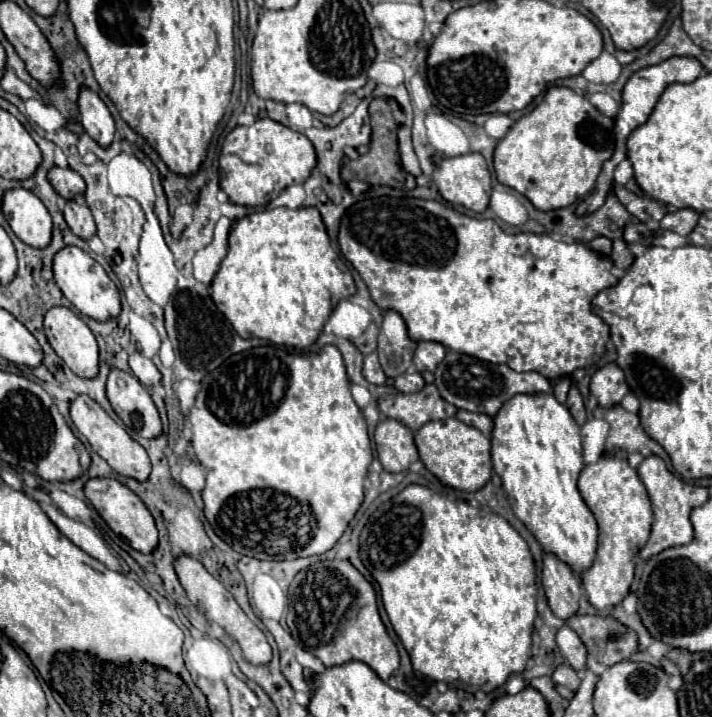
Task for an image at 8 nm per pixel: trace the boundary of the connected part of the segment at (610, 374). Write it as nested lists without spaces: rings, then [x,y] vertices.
[[[607,364],[603,368],[599,368],[589,384],[591,394],[599,400],[599,406],[603,408],[613,408],[621,402],[621,398],[629,392],[627,384],[625,384],[625,376],[621,372],[621,368],[617,368],[615,364]]]

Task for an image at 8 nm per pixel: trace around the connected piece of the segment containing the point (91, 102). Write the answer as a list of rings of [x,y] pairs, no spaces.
[[[83,86],[79,90],[77,104],[79,104],[79,122],[83,124],[85,132],[101,146],[109,146],[115,134],[115,124],[109,108],[99,98],[99,94]]]

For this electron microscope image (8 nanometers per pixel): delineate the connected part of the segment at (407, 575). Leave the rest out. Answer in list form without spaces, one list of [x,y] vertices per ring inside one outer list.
[[[409,484],[403,492],[399,492],[397,496],[393,496],[391,500],[383,502],[367,520],[363,532],[361,532],[361,540],[359,540],[359,558],[363,562],[363,566],[369,570],[369,574],[373,576],[373,580],[379,584],[381,590],[381,600],[385,606],[385,612],[391,620],[393,630],[397,632],[401,644],[405,646],[405,650],[411,656],[411,664],[417,672],[421,672],[423,676],[435,680],[435,682],[447,682],[453,688],[461,688],[461,690],[471,690],[471,692],[491,692],[495,688],[499,688],[501,684],[505,684],[505,680],[511,674],[519,674],[525,670],[527,660],[531,658],[531,632],[533,632],[533,622],[537,616],[537,606],[535,606],[535,598],[537,598],[537,586],[535,586],[535,562],[531,558],[529,546],[527,542],[519,536],[519,532],[499,514],[495,512],[483,512],[483,510],[475,510],[471,506],[465,504],[465,520],[459,514],[459,508],[455,502],[451,502],[449,498],[431,492],[427,486],[419,486],[419,484]]]

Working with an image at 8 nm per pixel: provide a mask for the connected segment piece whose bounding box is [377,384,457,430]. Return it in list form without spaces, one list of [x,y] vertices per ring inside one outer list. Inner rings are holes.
[[[427,384],[423,390],[415,394],[393,394],[387,398],[379,398],[377,408],[381,416],[399,420],[411,430],[419,430],[423,424],[431,420],[443,420],[443,408],[445,418],[451,418],[457,412],[457,408],[453,408],[451,404],[443,406],[443,400],[435,384]]]

